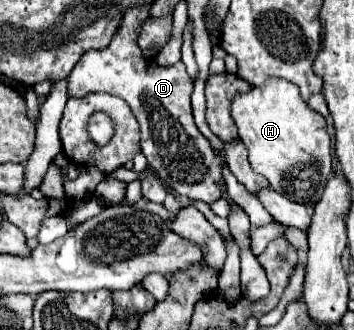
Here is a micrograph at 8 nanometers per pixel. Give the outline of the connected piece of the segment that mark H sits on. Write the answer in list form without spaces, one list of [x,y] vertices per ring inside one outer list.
[[[270,78],[266,86],[254,86],[250,92],[236,94],[230,108],[254,172],[262,174],[278,194],[314,206],[332,172],[326,118],[302,100],[298,86],[280,78]]]

